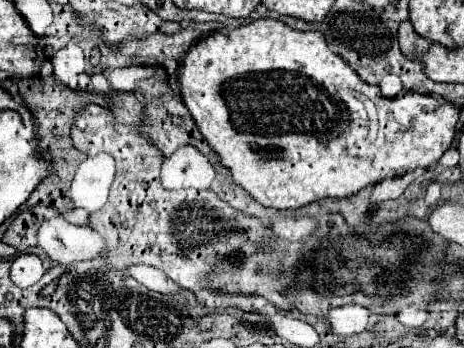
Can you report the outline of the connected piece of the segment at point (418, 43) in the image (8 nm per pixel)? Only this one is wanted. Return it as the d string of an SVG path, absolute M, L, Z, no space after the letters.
M405 19L405 21L401 21L401 25L399 25L399 45L401 45L401 49L403 49L403 55L407 55L407 57L411 57L411 59L417 59L419 53L421 53L423 49L427 49L429 41L423 39L423 37L419 37L419 35L415 33L411 21Z

